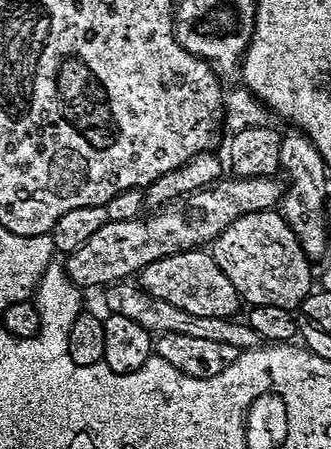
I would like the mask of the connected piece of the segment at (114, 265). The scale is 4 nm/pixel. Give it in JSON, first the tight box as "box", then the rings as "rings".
{"box":[66,175,285,287],"rings":[[[231,175],[214,187],[197,189],[174,203],[164,204],[158,211],[152,212],[155,213],[152,217],[144,216],[133,221],[107,221],[105,227],[101,227],[101,231],[97,231],[97,235],[85,243],[85,247],[77,247],[77,251],[66,254],[69,279],[73,279],[73,283],[80,287],[110,287],[126,282],[130,273],[131,276],[137,275],[157,259],[183,253],[187,249],[210,246],[221,235],[221,231],[225,231],[229,223],[241,219],[241,215],[275,209],[282,202],[285,192],[284,182],[279,180],[278,176]]]}

